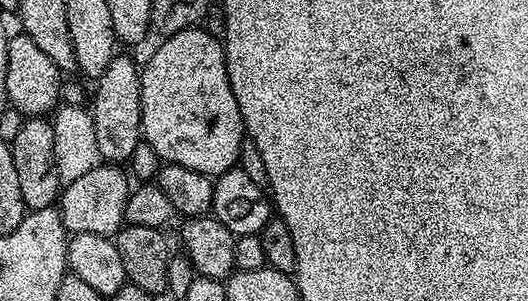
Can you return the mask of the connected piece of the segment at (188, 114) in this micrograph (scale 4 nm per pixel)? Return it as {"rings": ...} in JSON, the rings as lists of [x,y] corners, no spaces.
{"rings":[[[196,25],[166,36],[155,50],[146,56],[141,67],[142,142],[153,145],[163,163],[185,165],[208,177],[224,175],[239,161],[239,150],[245,138],[243,118],[229,85],[225,47],[216,36]]]}

